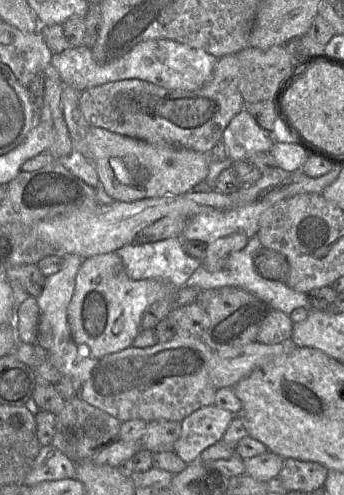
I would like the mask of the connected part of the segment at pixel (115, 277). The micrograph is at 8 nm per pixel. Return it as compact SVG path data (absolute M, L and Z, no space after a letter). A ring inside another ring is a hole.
M117 252L84 259L67 310L72 338L89 356L98 359L132 347L147 308L156 301L172 297L175 290L171 284L161 279L131 279Z

